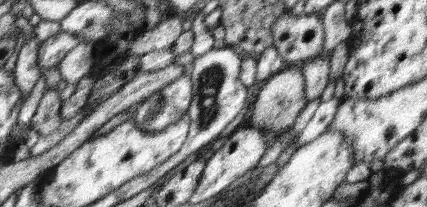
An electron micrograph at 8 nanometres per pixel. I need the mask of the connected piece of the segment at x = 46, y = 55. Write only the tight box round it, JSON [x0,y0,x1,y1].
[38,32,87,71]

